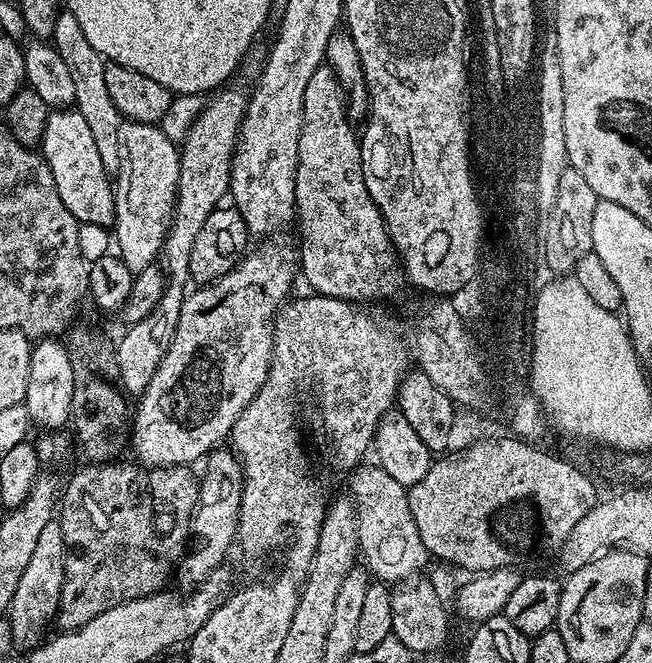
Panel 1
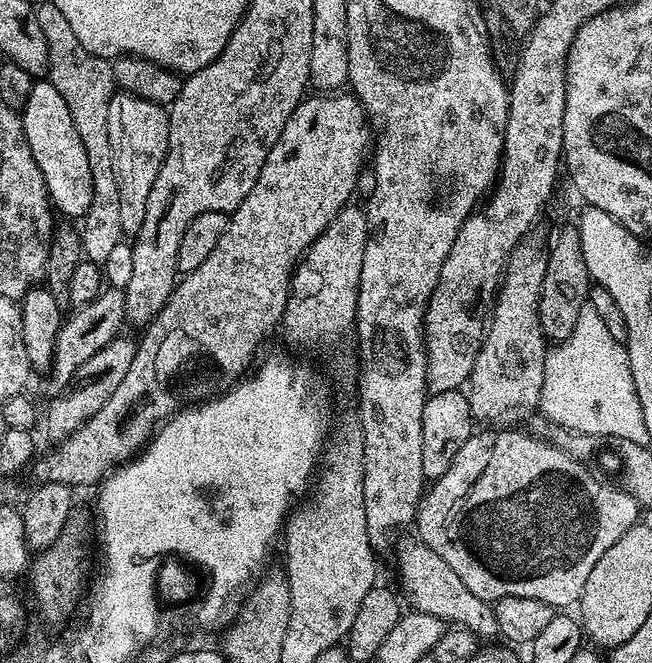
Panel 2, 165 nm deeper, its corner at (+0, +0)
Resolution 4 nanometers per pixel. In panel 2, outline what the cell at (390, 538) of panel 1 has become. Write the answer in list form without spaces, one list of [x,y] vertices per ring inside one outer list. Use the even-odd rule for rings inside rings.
[[[419,538],[402,540],[394,548],[396,572],[400,575],[399,591],[407,603],[408,600],[412,603],[410,605],[415,611],[432,614],[449,625],[470,630],[478,638],[500,636],[496,610],[489,601],[470,594],[462,578],[458,578],[458,574],[454,574],[454,570],[450,570],[450,566],[446,566],[446,562],[442,562],[442,558],[438,558],[438,554],[434,554],[434,550],[430,550],[430,546],[426,546]]]

